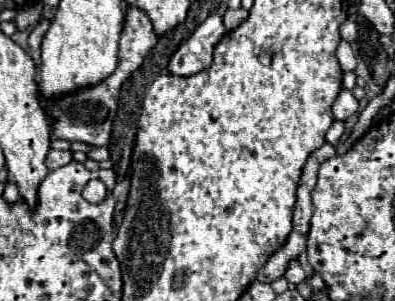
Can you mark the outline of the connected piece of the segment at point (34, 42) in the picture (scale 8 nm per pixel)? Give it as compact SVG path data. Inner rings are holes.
M43 17L43 19L33 27L33 31L29 33L29 55L31 55L31 59L35 61L35 67L37 67L37 69L39 69L39 65L41 65L41 39L45 37L45 31L49 29L49 25L51 25L51 21Z

